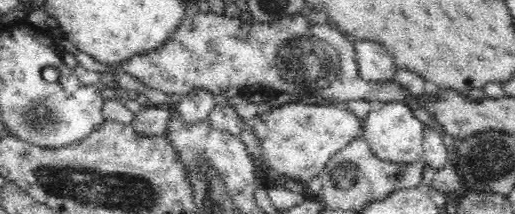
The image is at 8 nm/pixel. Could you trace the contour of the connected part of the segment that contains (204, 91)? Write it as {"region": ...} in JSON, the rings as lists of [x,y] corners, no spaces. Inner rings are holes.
{"region":[[[198,87],[198,89],[184,95],[182,101],[174,108],[182,111],[182,118],[186,118],[186,121],[199,121],[199,119],[209,118],[220,99],[211,89]]]}

